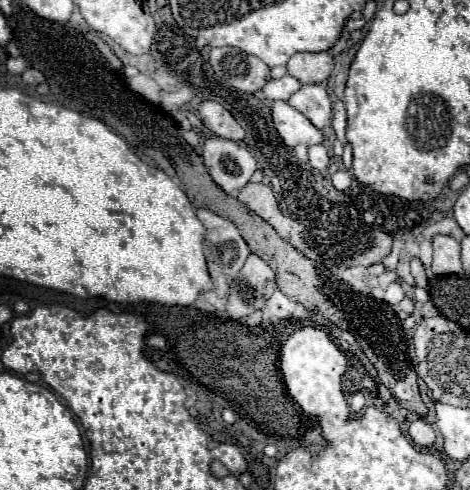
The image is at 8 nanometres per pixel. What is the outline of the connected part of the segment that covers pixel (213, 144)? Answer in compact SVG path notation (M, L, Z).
M209 137L203 145L203 163L213 181L229 195L237 195L255 173L255 157L229 139Z

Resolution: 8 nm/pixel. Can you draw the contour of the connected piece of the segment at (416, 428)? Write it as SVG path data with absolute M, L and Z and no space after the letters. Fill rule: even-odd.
M415 419L409 425L409 435L415 441L415 445L419 445L419 447L431 447L435 441L435 431L425 419Z

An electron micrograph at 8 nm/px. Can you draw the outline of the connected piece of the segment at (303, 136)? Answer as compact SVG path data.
M273 101L271 117L273 117L279 137L283 139L283 143L287 147L295 147L299 143L309 147L309 145L323 141L323 133L319 129L315 129L307 121L307 117L303 117L303 113L299 113L285 101Z

